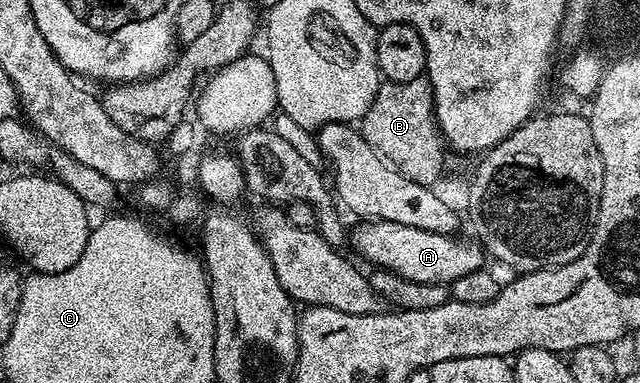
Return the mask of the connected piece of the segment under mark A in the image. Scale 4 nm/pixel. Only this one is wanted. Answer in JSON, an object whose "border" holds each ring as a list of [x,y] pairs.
{"border":[[[363,220],[352,229],[352,245],[354,249],[366,261],[371,261],[371,266],[379,269],[387,269],[393,273],[399,273],[404,279],[412,279],[416,283],[432,283],[433,285],[450,286],[453,281],[460,279],[460,275],[468,275],[472,271],[483,268],[484,250],[477,240],[461,241],[461,236],[448,233],[433,233],[432,231],[420,231],[420,227],[404,227],[404,223],[392,223],[391,221]]]}

